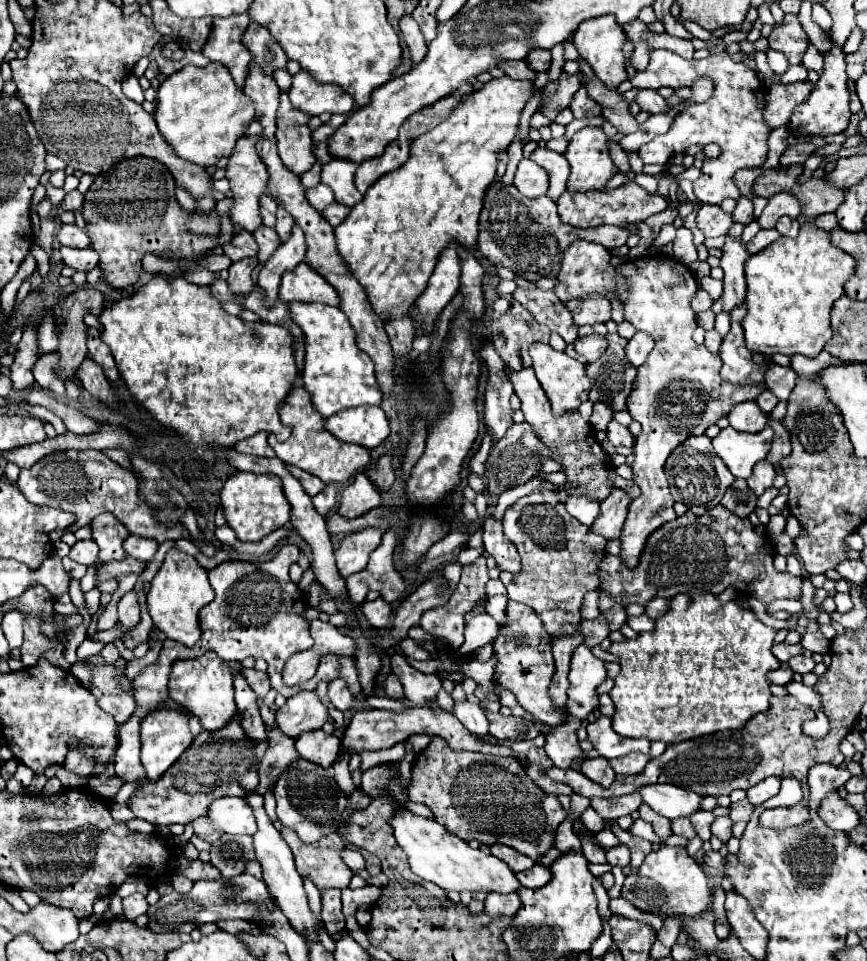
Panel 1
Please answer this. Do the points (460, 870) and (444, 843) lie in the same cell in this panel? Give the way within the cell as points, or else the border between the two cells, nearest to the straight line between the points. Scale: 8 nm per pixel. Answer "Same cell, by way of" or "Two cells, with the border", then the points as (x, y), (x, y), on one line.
Same cell, by way of (461, 868)

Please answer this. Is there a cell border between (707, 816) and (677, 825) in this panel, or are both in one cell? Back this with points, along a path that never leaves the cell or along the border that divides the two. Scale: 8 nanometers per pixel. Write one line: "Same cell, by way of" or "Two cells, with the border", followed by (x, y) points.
Two cells, with the border (690, 818), (691, 823), (695, 828), (695, 833), (697, 833), (697, 836)

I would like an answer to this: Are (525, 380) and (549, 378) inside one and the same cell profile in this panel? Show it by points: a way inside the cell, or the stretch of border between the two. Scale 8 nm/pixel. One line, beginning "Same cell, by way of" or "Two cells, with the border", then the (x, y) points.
Two cells, with the border (532, 368), (536, 378), (539, 380), (540, 386), (543, 388), (546, 398), (551, 404), (552, 414), (555, 417), (578, 410)

